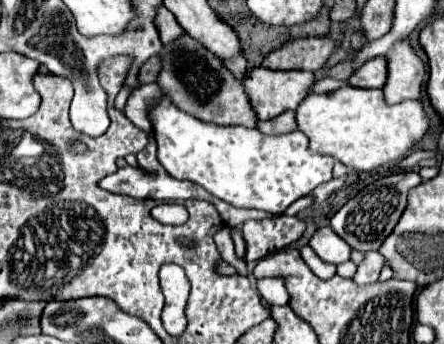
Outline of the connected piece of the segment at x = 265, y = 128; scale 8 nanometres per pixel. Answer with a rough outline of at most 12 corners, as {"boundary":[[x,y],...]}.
{"boundary":[[285,111],[273,121],[257,121],[267,135],[297,129],[295,113]]}

